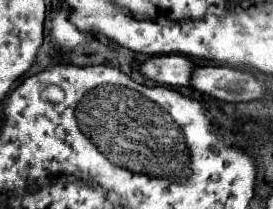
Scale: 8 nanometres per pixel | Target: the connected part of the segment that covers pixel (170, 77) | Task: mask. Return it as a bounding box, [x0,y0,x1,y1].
[140,55,196,87]

